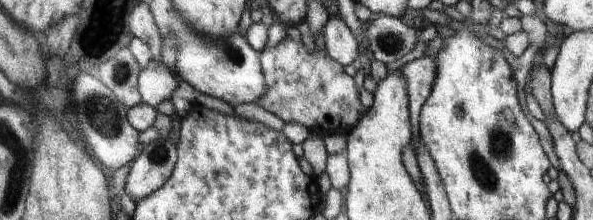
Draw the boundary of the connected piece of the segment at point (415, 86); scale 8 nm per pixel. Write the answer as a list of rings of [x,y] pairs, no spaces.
[[[424,56],[418,60],[407,62],[398,72],[406,85],[411,110],[411,126],[413,126],[413,136],[415,136],[413,151],[417,153],[417,143],[421,140],[420,111],[432,92],[436,76],[436,58]]]

